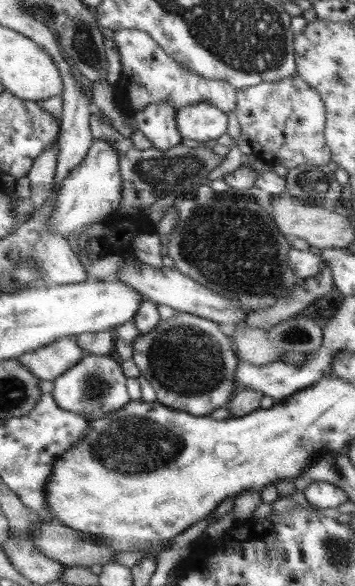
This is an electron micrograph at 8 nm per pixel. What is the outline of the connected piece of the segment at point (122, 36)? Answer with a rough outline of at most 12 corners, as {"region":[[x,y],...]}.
{"region":[[142,30],[114,31],[124,116],[153,104],[236,110],[236,91],[173,60]]}

